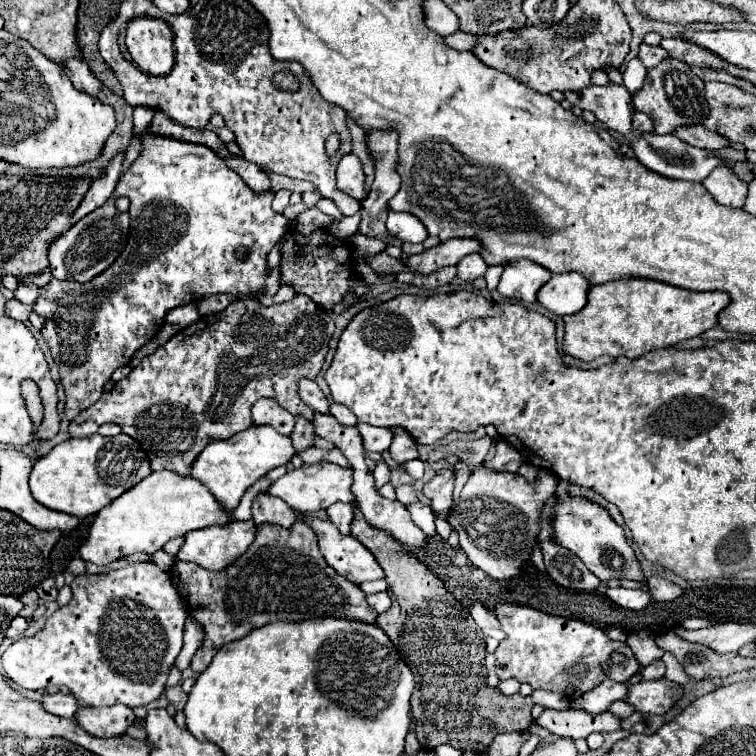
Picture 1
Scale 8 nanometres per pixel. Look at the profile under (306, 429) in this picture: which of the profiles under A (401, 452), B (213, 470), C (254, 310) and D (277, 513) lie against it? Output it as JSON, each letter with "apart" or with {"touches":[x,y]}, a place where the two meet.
{"A":"apart","B":{"touches":[292,444]},"C":{"touches":[305,419]},"D":"apart"}

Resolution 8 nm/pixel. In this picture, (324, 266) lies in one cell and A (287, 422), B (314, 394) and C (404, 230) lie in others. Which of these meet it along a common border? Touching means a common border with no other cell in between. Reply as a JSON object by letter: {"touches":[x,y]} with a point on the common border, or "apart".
{"A":"apart","B":"apart","C":"apart"}

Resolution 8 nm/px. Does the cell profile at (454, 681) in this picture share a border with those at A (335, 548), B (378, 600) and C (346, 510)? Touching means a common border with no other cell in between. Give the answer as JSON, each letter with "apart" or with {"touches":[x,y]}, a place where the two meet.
{"A":{"touches":[370,553]},"B":{"touches":[391,603]},"C":{"touches":[352,520]}}

